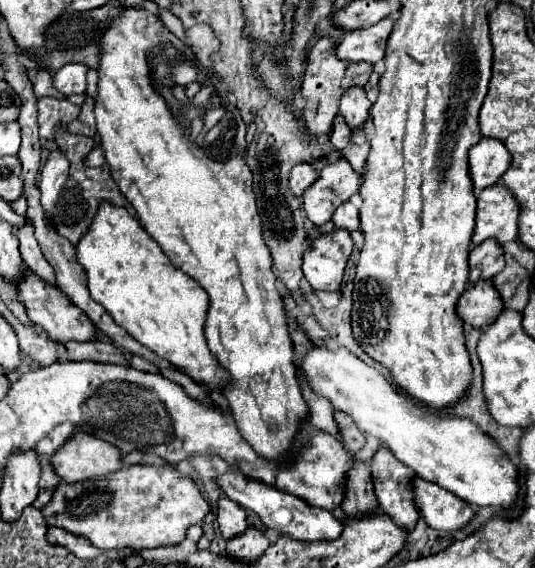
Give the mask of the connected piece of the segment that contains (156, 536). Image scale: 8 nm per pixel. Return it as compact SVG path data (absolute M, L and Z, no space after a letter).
M134 464L124 466L118 472L108 476L98 476L94 480L64 484L60 482L52 494L52 500L42 508L48 526L64 528L76 536L90 540L96 548L112 550L112 548L160 548L174 546L186 538L186 530L192 524L202 524L210 514L210 504L202 496L200 488L190 476L184 476L174 464Z

